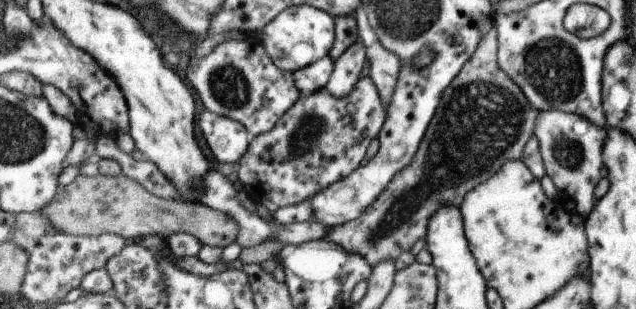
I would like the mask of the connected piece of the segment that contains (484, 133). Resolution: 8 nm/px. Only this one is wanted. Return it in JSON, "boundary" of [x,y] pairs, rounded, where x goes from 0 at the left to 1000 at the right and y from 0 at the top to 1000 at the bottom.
{"boundary":[[[770,94],[764,107],[764,136],[750,152],[752,175],[737,188],[733,227],[726,227],[726,239],[714,252],[714,278],[701,291],[701,317],[695,317],[695,356],[681,369],[682,408],[676,408],[676,434],[664,447],[664,485],[656,485],[645,531],[618,573],[605,621],[566,702],[519,735],[511,764],[513,777],[535,793],[544,816],[566,822],[583,871],[610,835],[621,841],[631,819],[645,809],[651,783],[667,780],[676,706],[695,667],[722,670],[730,628],[739,612],[780,563],[796,521],[818,515],[827,456],[838,434],[846,359],[833,343],[813,269],[781,204],[781,100]]]}

